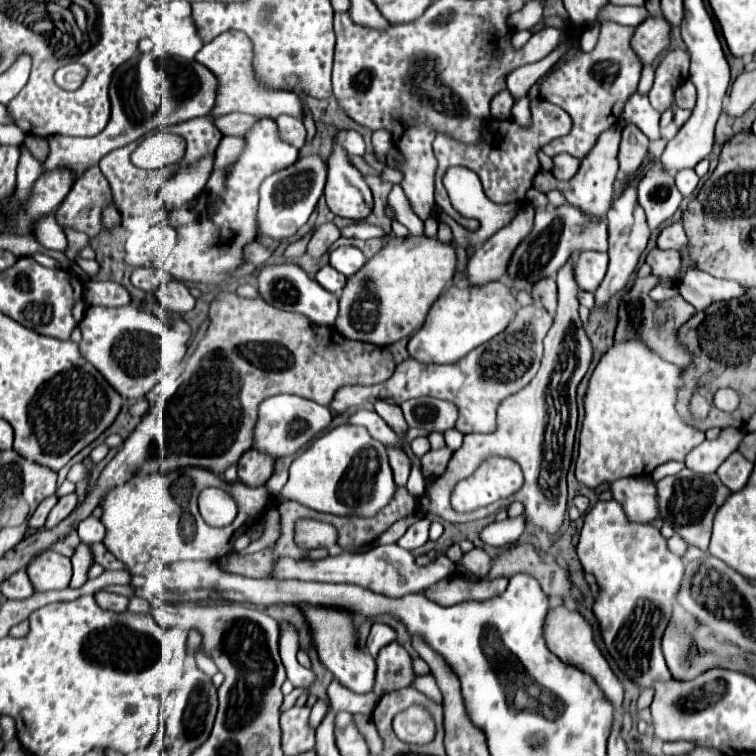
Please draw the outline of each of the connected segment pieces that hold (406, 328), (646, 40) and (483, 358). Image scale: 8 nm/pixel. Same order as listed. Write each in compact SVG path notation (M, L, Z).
M385 234L381 238L383 250L369 258L369 262L347 280L339 296L335 328L345 338L387 346L423 326L431 304L439 298L447 282L453 280L457 254L453 242L441 242L425 234L409 234L405 238Z
M649 16L643 24L637 26L631 38L631 46L643 62L643 74L639 82L639 92L643 94L647 94L653 84L655 68L651 64L659 60L659 56L663 56L663 52L669 48L669 30L671 28L663 18Z
M529 304L517 310L511 326L503 334L491 338L483 346L471 350L467 358L461 358L455 364L439 366L439 364L421 364L413 358L397 364L393 376L383 384L373 386L343 386L337 390L331 408L341 414L353 406L369 406L377 400L395 402L397 406L405 400L419 398L419 396L433 396L441 400L449 400L457 406L459 418L457 428L463 434L469 432L493 432L495 430L495 412L503 398L511 396L513 392L521 390L525 384L531 382L535 372L539 370L541 354L543 354L543 338L549 332L553 318L543 306Z

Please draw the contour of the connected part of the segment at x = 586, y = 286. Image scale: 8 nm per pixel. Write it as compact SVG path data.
M581 252L575 258L575 282L581 290L595 292L607 272L607 254L605 252Z

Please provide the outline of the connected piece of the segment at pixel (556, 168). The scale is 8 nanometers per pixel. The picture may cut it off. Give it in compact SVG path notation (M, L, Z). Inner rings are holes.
M569 154L553 156L553 170L551 172L553 172L553 176L557 180L571 180L575 176L577 168L579 168L579 160L577 158L573 158Z

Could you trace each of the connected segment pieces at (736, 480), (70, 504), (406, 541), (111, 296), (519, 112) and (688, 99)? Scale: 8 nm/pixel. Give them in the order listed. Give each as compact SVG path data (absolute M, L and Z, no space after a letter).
M735 452L735 454L731 454L731 456L719 466L717 474L719 474L721 482L723 482L731 492L737 492L737 490L741 490L741 488L747 484L749 476L751 476L751 470L753 470L753 464L751 464L749 460L745 460L739 452Z
M67 494L63 498L59 498L57 506L49 512L49 518L45 522L45 528L55 528L61 520L65 520L77 506L77 494Z
M421 518L421 520L417 520L413 526L409 526L409 530L397 540L397 544L401 546L401 548L405 548L405 550L415 550L415 548L419 548L419 546L423 546L427 540L429 540L429 536L427 536L427 532L429 532L429 520L427 518Z
M91 280L85 286L85 302L89 306L107 306L107 308L119 308L129 304L131 296L129 292L117 284L117 282L101 282Z
M528 95L513 105L513 120L521 126L531 126L530 101Z
M683 82L683 86L679 86L679 90L675 90L675 100L679 108L693 108L695 106L695 86L693 82Z

